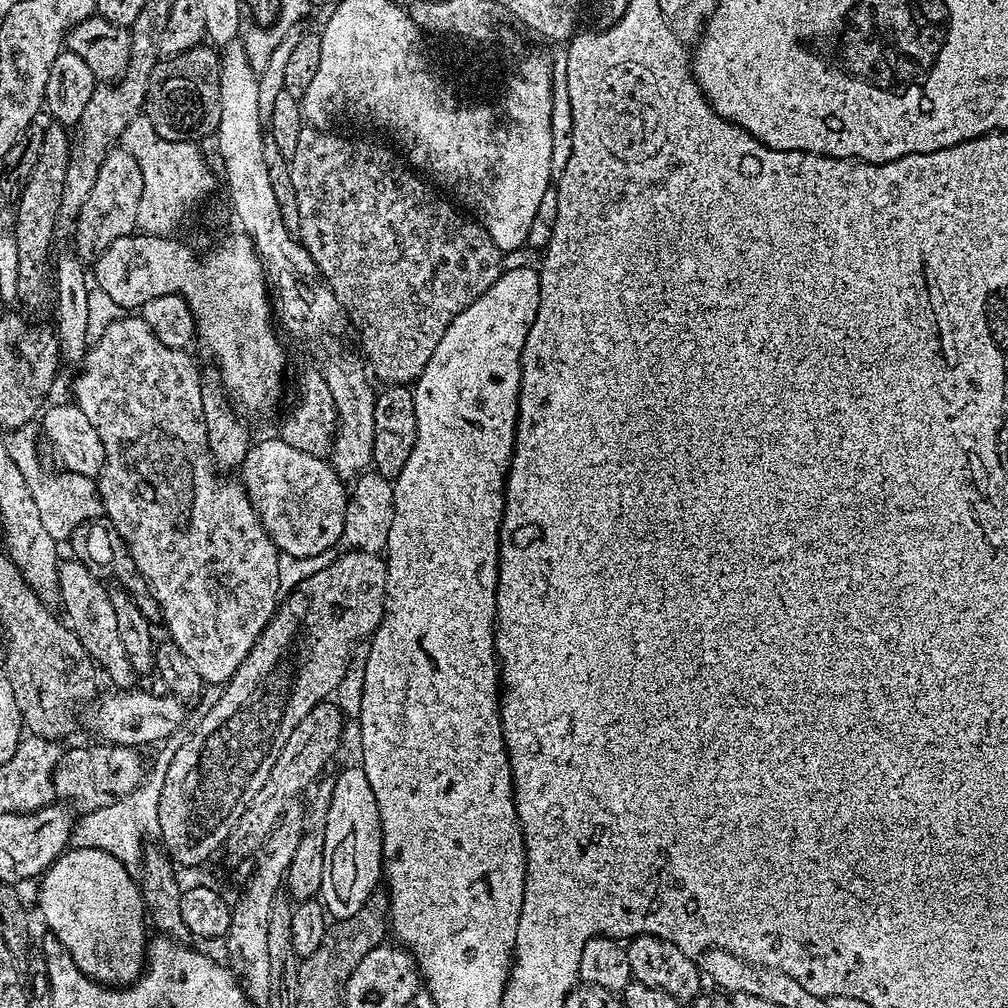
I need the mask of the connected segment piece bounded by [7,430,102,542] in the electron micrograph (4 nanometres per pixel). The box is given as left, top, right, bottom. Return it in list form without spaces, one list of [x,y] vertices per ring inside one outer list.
[[[16,430],[7,437],[10,457],[14,458],[15,465],[18,466],[19,470],[22,470],[26,486],[29,487],[30,493],[34,496],[39,517],[42,518],[47,533],[58,542],[67,541],[76,527],[101,515],[102,505],[97,481],[67,470],[59,470],[60,472],[51,476],[44,469],[43,462],[40,461],[40,444],[36,441],[35,434],[27,432]]]

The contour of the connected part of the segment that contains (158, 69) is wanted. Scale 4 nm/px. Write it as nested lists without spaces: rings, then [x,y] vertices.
[[[197,46],[161,59],[150,74],[150,86],[146,90],[142,112],[148,116],[154,130],[170,142],[203,142],[215,133],[220,121],[220,57],[215,47],[204,47]]]

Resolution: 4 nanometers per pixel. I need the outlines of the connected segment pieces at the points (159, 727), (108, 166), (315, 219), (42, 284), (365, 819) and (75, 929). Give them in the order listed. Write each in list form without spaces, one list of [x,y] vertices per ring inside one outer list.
[[[138,689],[112,690],[99,702],[97,708],[89,712],[88,718],[99,739],[105,743],[142,748],[144,744],[166,739],[179,728],[186,716],[183,701],[179,697],[171,694],[156,696]]]
[[[114,146],[105,154],[102,166],[98,170],[98,178],[94,178],[94,186],[86,202],[82,202],[82,210],[75,213],[76,248],[75,255],[81,261],[94,262],[110,246],[110,242],[118,242],[118,238],[131,236],[137,231],[138,204],[142,201],[142,171],[138,162],[121,146]]]
[[[305,126],[302,134],[298,134],[298,147],[290,158],[290,182],[294,186],[294,198],[298,198],[298,226],[300,227],[298,239],[310,254],[310,258],[314,258],[330,290],[334,290],[334,298],[338,298],[351,327],[352,324],[356,327],[356,332],[364,343],[362,356],[371,375],[377,381],[380,379],[379,383],[384,386],[394,384],[408,386],[420,377],[422,370],[426,370],[426,362],[430,362],[430,354],[434,354],[438,342],[442,342],[442,334],[446,334],[450,322],[454,322],[454,318],[458,318],[458,314],[462,314],[466,306],[478,302],[478,298],[482,298],[482,294],[486,294],[486,290],[490,290],[490,286],[498,282],[500,273],[506,268],[506,263],[504,264],[506,256],[498,246],[494,246],[490,234],[481,224],[477,224],[475,219],[465,215],[455,203],[449,202],[439,191],[429,187],[387,143],[386,145],[375,144],[372,140],[347,140],[344,136],[328,135],[332,134]]]
[[[55,122],[44,128],[42,150],[38,150],[38,162],[34,162],[34,170],[30,170],[30,178],[26,178],[26,186],[22,190],[22,198],[18,202],[16,223],[10,233],[17,242],[17,296],[21,309],[30,311],[53,311],[53,281],[50,279],[52,263],[52,239],[56,236],[56,223],[62,219],[62,190],[66,190],[66,170],[68,169],[68,132],[65,125]]]
[[[341,767],[334,776],[334,790],[330,798],[330,814],[326,814],[326,846],[324,847],[324,869],[322,870],[322,886],[320,887],[319,899],[322,901],[329,917],[341,920],[350,914],[354,914],[370,898],[372,892],[377,891],[378,885],[382,880],[382,869],[384,867],[384,835],[380,829],[380,815],[378,814],[378,802],[374,798],[374,790],[370,790],[370,778],[366,778],[363,767],[343,768]]]
[[[69,847],[48,867],[39,884],[40,916],[48,927],[47,931],[62,942],[82,974],[109,986],[127,986],[139,980],[150,943],[150,936],[144,933],[140,925],[146,920],[144,897],[140,895],[139,883],[126,870],[126,866],[118,862],[118,858],[108,857],[106,850]]]

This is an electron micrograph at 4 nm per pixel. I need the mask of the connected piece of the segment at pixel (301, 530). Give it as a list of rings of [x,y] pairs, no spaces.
[[[273,436],[253,443],[240,465],[241,472],[241,484],[278,552],[312,557],[333,549],[343,539],[348,490],[323,457],[303,453]]]

